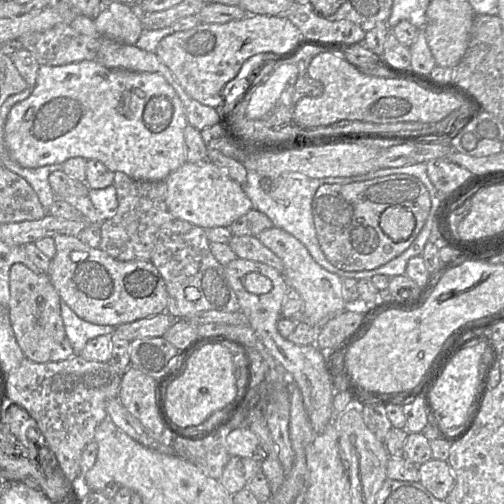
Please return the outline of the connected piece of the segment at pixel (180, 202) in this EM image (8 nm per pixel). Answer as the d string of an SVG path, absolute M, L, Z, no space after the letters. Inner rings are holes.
M210 161L185 162L165 180L166 205L174 219L188 221L203 229L229 227L229 225L252 209L252 202L242 186L226 172Z

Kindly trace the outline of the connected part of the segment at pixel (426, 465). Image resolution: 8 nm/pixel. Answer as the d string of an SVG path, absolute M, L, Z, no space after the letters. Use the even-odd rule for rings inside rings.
M430 459L418 465L419 482L438 500L445 500L454 485L447 461Z

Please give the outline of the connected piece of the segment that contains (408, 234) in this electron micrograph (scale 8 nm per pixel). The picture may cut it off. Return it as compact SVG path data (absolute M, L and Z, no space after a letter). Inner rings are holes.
M399 173L348 184L323 183L315 192L312 214L320 247L329 262L344 271L373 270L402 254L424 226L431 207L425 185L415 176Z

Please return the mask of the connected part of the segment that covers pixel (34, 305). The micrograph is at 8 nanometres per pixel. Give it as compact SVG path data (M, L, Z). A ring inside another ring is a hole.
M15 263L9 273L9 320L16 341L25 358L36 363L58 362L75 352L68 340L60 312L60 296L47 273L34 273L22 263Z

